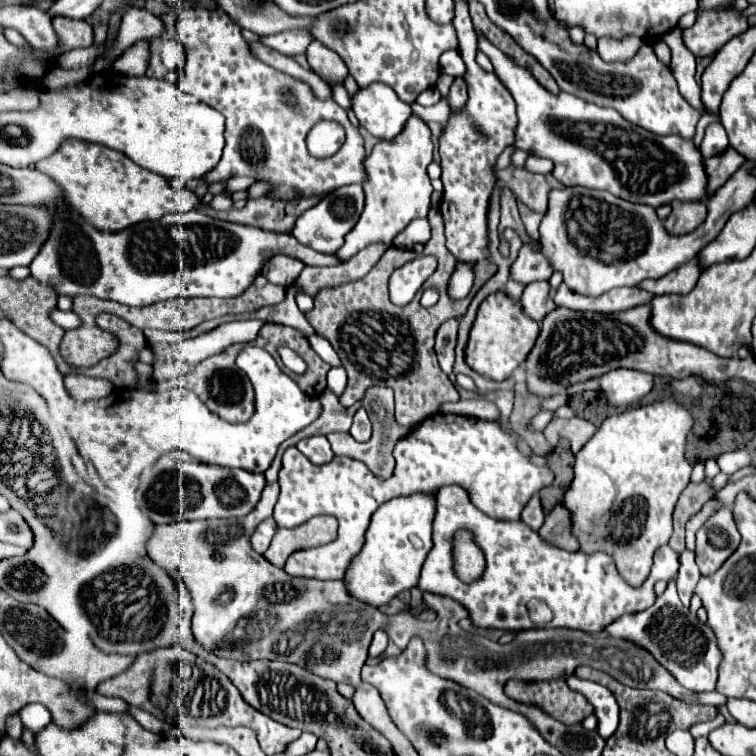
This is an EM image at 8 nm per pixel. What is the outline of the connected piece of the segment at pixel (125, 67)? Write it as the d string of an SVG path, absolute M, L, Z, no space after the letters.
M139 40L130 46L112 66L114 70L126 74L126 76L134 76L134 74L144 74L146 72L146 64L149 60L149 44L150 40Z

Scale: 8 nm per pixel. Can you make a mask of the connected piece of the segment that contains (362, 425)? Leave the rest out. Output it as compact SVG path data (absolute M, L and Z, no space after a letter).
M358 408L358 412L354 414L354 424L350 428L350 434L352 434L352 438L356 442L370 440L370 436L372 436L372 424L370 424L368 414L366 414L364 408Z

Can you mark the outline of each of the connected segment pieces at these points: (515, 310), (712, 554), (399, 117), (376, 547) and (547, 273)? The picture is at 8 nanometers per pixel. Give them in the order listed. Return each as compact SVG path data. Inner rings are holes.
M504 292L490 294L478 308L476 320L470 330L470 338L466 344L466 364L494 382L502 382L510 378L510 374L526 360L528 352L534 346L534 340L540 332L540 324L522 314L520 304L512 302Z
M718 508L696 534L696 564L702 574L716 572L738 548L740 534L736 530L732 510Z
M370 84L368 88L358 90L352 98L354 114L360 124L380 140L394 140L402 132L412 108L402 102L392 88L386 84Z
M412 494L406 498L392 498L374 512L366 530L366 542L354 560L350 560L342 578L352 598L380 608L390 604L402 590L416 586L426 554L432 548L434 506L434 496Z
M524 244L516 262L510 268L510 280L528 286L530 282L548 280L550 276L552 276L552 268L546 262L546 258L542 256L542 252L540 250L536 252L528 244Z

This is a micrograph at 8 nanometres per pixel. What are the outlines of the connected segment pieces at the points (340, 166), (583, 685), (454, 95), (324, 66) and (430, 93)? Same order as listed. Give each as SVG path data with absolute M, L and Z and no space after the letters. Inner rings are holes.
M183 8L177 14L175 29L186 50L186 66L178 86L226 118L226 148L222 160L214 172L208 172L202 180L214 184L230 176L248 176L272 186L268 192L270 200L324 196L340 186L366 182L364 138L358 128L348 122L346 112L334 100L316 100L304 82L256 60L240 34L240 26L234 24L226 12ZM286 94L296 98L294 106L288 104ZM318 120L340 122L346 130L346 142L332 158L314 158L306 148L304 134L308 134Z
M570 676L566 682L574 692L580 692L582 696L586 696L586 700L594 706L594 714L598 718L596 732L604 740L610 738L618 728L618 704L612 692L602 684L596 684L590 680L578 680L576 676Z
M456 78L452 88L450 88L450 94L448 94L448 104L454 112L458 112L458 108L464 108L466 106L466 100L468 100L468 94L466 94L466 84L462 78Z
M312 42L310 50L306 50L308 56L308 64L310 68L328 84L344 84L346 76L348 76L348 68L342 62L342 58L328 50L326 46L322 46L320 42Z
M428 88L428 90L424 90L424 92L416 98L416 102L422 104L422 106L434 106L438 100L440 100L440 92L438 92L436 88Z

